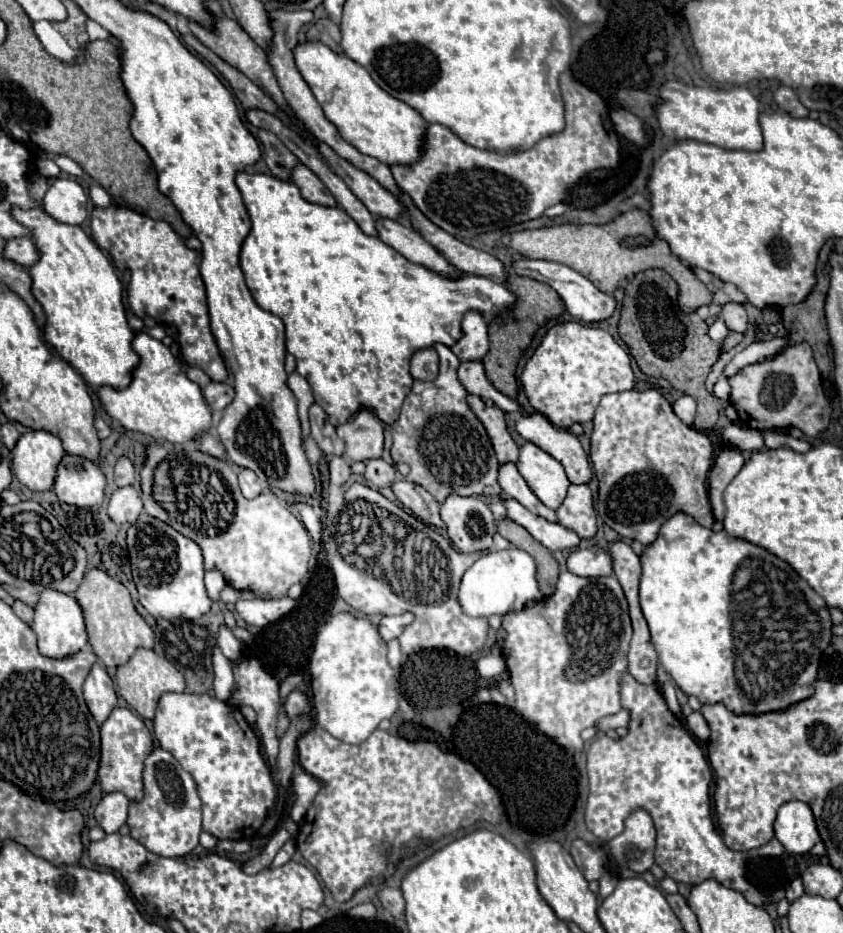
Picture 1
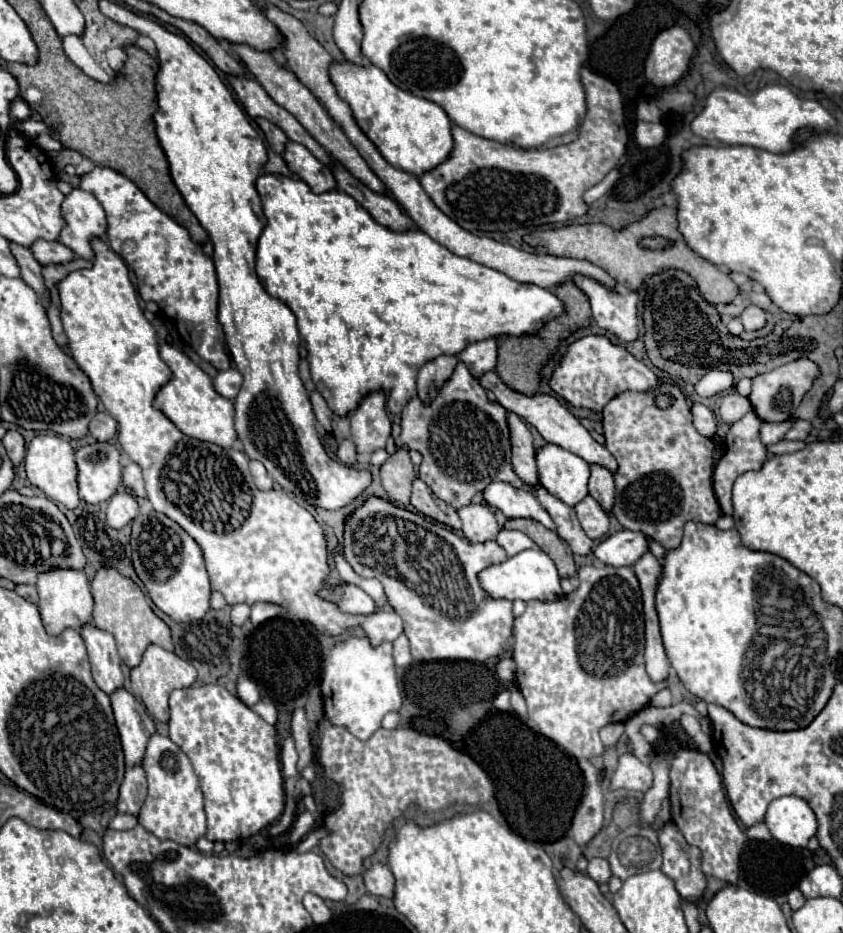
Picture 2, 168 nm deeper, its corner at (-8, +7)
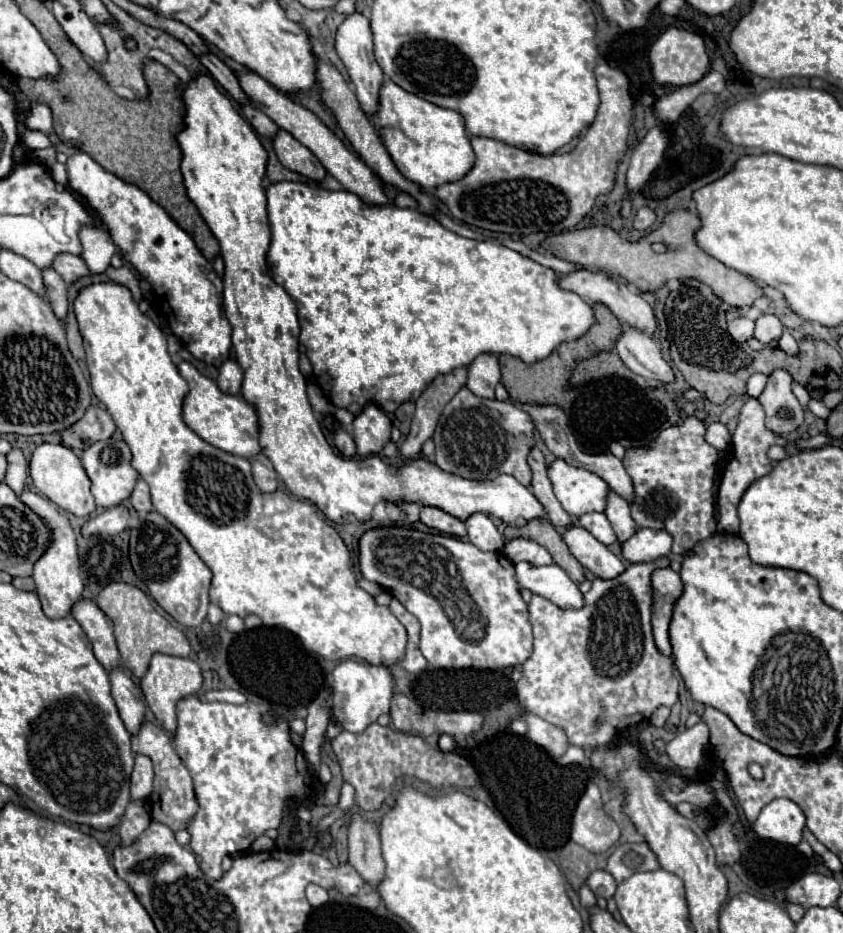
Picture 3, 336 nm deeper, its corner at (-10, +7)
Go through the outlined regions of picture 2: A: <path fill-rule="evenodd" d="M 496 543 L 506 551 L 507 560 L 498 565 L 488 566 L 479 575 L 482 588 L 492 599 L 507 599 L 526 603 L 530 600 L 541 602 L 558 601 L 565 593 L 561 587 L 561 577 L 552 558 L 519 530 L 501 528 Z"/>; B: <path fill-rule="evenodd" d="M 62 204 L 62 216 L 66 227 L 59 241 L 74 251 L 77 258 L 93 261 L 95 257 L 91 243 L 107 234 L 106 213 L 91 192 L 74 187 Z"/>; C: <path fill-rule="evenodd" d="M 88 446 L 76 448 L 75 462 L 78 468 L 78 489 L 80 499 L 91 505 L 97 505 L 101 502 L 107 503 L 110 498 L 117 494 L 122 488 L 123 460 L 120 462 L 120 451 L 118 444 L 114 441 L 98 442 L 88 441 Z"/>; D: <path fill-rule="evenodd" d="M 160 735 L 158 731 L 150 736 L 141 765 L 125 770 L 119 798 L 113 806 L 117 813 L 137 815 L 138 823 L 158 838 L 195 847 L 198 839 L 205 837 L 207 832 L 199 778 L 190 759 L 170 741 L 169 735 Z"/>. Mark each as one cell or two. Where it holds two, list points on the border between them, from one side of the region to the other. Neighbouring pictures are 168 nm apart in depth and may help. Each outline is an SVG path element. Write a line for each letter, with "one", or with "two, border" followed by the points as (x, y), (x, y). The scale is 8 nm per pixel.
A: two, border (536, 547), (523, 549), (518, 553), (508, 556)
B: one
C: one
D: two, border (141, 764), (145, 771), (147, 788), (145, 798), (137, 815)

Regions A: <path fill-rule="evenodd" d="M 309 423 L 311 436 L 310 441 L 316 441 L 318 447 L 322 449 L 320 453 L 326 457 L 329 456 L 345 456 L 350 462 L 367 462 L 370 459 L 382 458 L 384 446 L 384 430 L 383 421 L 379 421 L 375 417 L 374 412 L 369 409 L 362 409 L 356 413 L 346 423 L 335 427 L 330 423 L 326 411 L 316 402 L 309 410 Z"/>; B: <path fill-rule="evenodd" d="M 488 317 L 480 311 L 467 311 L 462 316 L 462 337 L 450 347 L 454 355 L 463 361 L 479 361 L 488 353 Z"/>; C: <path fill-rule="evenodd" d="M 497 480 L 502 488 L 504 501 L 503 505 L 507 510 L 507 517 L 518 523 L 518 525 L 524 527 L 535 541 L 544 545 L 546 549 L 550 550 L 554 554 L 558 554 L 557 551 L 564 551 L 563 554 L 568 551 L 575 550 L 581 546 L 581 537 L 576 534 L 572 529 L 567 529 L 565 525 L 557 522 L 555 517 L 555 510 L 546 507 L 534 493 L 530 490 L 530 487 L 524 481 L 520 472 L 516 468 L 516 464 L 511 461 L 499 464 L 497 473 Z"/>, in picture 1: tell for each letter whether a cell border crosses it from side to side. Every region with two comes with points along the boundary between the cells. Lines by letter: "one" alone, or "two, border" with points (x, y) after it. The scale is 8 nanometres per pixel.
A: two, border (336, 427), (336, 434), (344, 443), (345, 455)
B: one
C: two, border (504, 497), (515, 498), (532, 512), (556, 522)

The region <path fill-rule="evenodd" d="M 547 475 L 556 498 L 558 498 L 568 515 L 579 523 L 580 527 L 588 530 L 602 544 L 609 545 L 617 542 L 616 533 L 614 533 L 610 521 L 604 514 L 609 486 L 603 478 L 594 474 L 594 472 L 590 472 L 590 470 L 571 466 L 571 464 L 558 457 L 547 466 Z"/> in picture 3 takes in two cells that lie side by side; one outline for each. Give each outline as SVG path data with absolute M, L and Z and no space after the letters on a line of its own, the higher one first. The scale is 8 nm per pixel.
M556 457L547 466L547 475L556 498L574 520L588 512L604 513L609 486L594 472Z
M588 512L587 514L583 514L583 516L579 516L576 521L580 527L588 530L602 544L609 545L617 542L616 533L614 533L610 521L608 521L604 513Z

